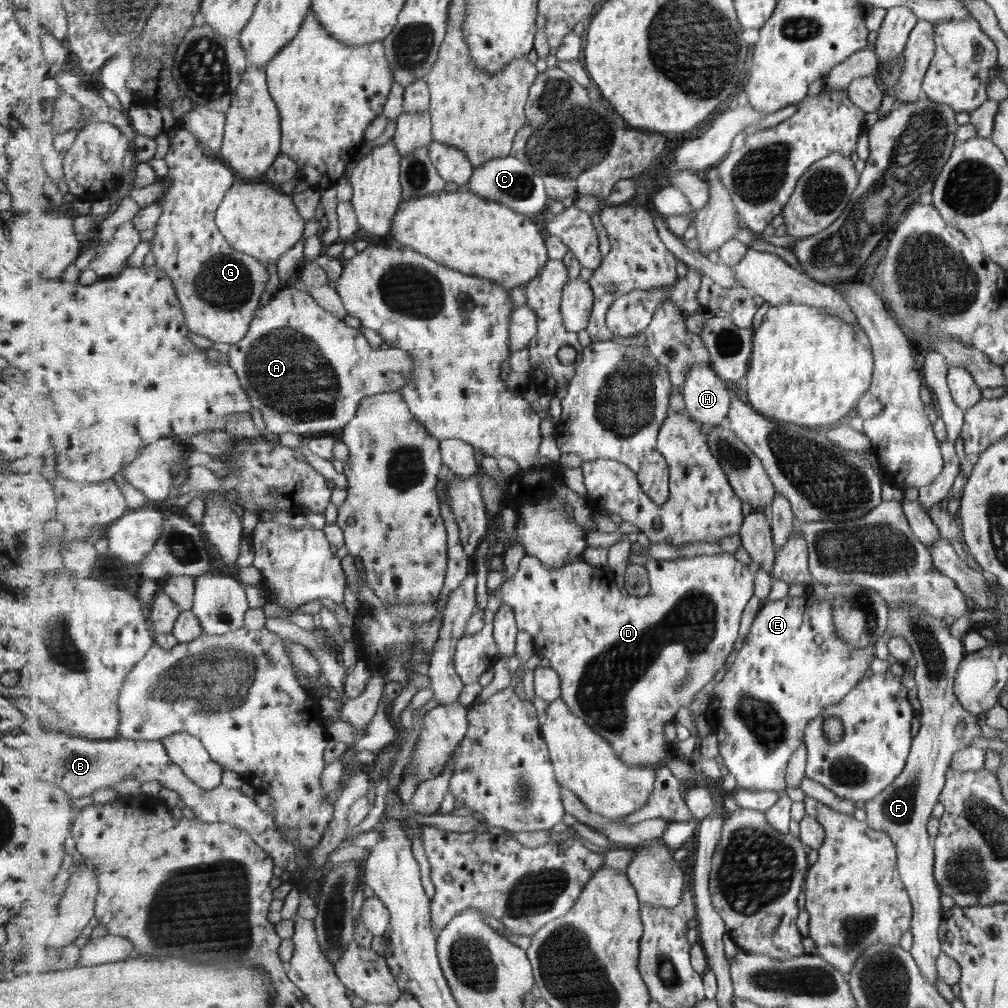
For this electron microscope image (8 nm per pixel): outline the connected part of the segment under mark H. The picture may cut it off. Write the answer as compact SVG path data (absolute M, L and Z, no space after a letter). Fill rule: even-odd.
M694 365L684 386L687 412L696 421L708 426L727 427L733 394L713 370L712 365Z

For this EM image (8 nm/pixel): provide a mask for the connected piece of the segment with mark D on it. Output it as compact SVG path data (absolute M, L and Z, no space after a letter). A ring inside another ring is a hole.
M723 551L717 555L698 555L694 557L679 557L674 560L659 560L647 557L646 568L649 570L650 586L648 596L633 596L628 593L619 592L619 586L613 581L616 573L607 571L606 568L597 568L589 565L582 557L576 558L561 568L548 568L539 558L525 556L520 561L520 568L512 580L505 581L500 586L502 602L507 602L515 610L520 631L527 631L531 634L535 643L539 667L554 668L561 678L561 688L563 688L562 698L569 705L569 708L579 717L584 718L589 726L593 727L600 735L603 735L610 743L616 753L620 755L625 763L633 767L653 767L661 766L663 761L669 760L669 751L675 746L674 741L665 739L665 724L675 721L677 710L687 707L693 700L695 694L699 694L711 680L713 676L725 666L727 658L733 652L733 646L739 638L739 624L743 618L743 610L747 602L753 598L753 582L755 582L755 572L759 568L753 568L754 562L744 564L735 558L733 553Z

